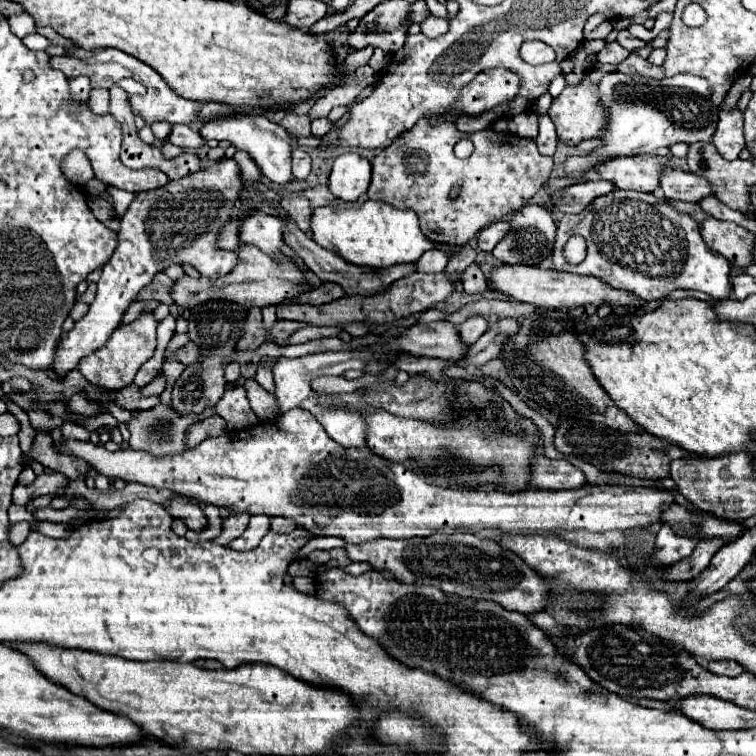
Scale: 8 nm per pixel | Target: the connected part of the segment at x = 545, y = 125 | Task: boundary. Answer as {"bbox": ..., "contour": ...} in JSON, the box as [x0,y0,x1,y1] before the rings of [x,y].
{"bbox":[535,115,557,155],"contour":[[[539,115],[539,135],[535,137],[537,149],[541,155],[553,155],[557,147],[557,135],[555,135],[555,125],[547,115]]]}

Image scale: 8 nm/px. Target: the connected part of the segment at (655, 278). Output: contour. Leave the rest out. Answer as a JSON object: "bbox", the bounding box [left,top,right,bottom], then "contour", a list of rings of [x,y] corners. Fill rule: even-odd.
{"bbox":[553,189,731,303],"contour":[[[617,189],[597,197],[579,215],[563,215],[557,223],[553,261],[557,271],[601,277],[607,285],[637,293],[647,303],[661,301],[663,295],[679,289],[703,291],[715,299],[725,299],[731,293],[731,263],[705,245],[699,223],[675,211],[665,199],[657,199],[653,193]],[[571,235],[583,235],[587,241],[587,257],[579,265],[571,265],[563,255],[563,247]]]}

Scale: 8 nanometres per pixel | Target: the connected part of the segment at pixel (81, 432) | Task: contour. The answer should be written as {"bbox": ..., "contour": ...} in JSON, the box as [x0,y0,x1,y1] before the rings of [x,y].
{"bbox":[63,423,89,441],"contour":[[[63,423],[63,437],[65,439],[81,439],[81,441],[89,441],[89,431],[85,431],[85,427],[75,425],[75,423]]]}

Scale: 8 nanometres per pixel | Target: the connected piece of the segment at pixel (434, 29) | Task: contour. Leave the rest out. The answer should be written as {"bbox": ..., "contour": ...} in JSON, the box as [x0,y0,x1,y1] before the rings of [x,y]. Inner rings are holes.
{"bbox":[421,15,449,37],"contour":[[[429,15],[423,23],[421,23],[421,33],[427,37],[439,37],[449,29],[449,19],[439,19],[435,15]]]}

